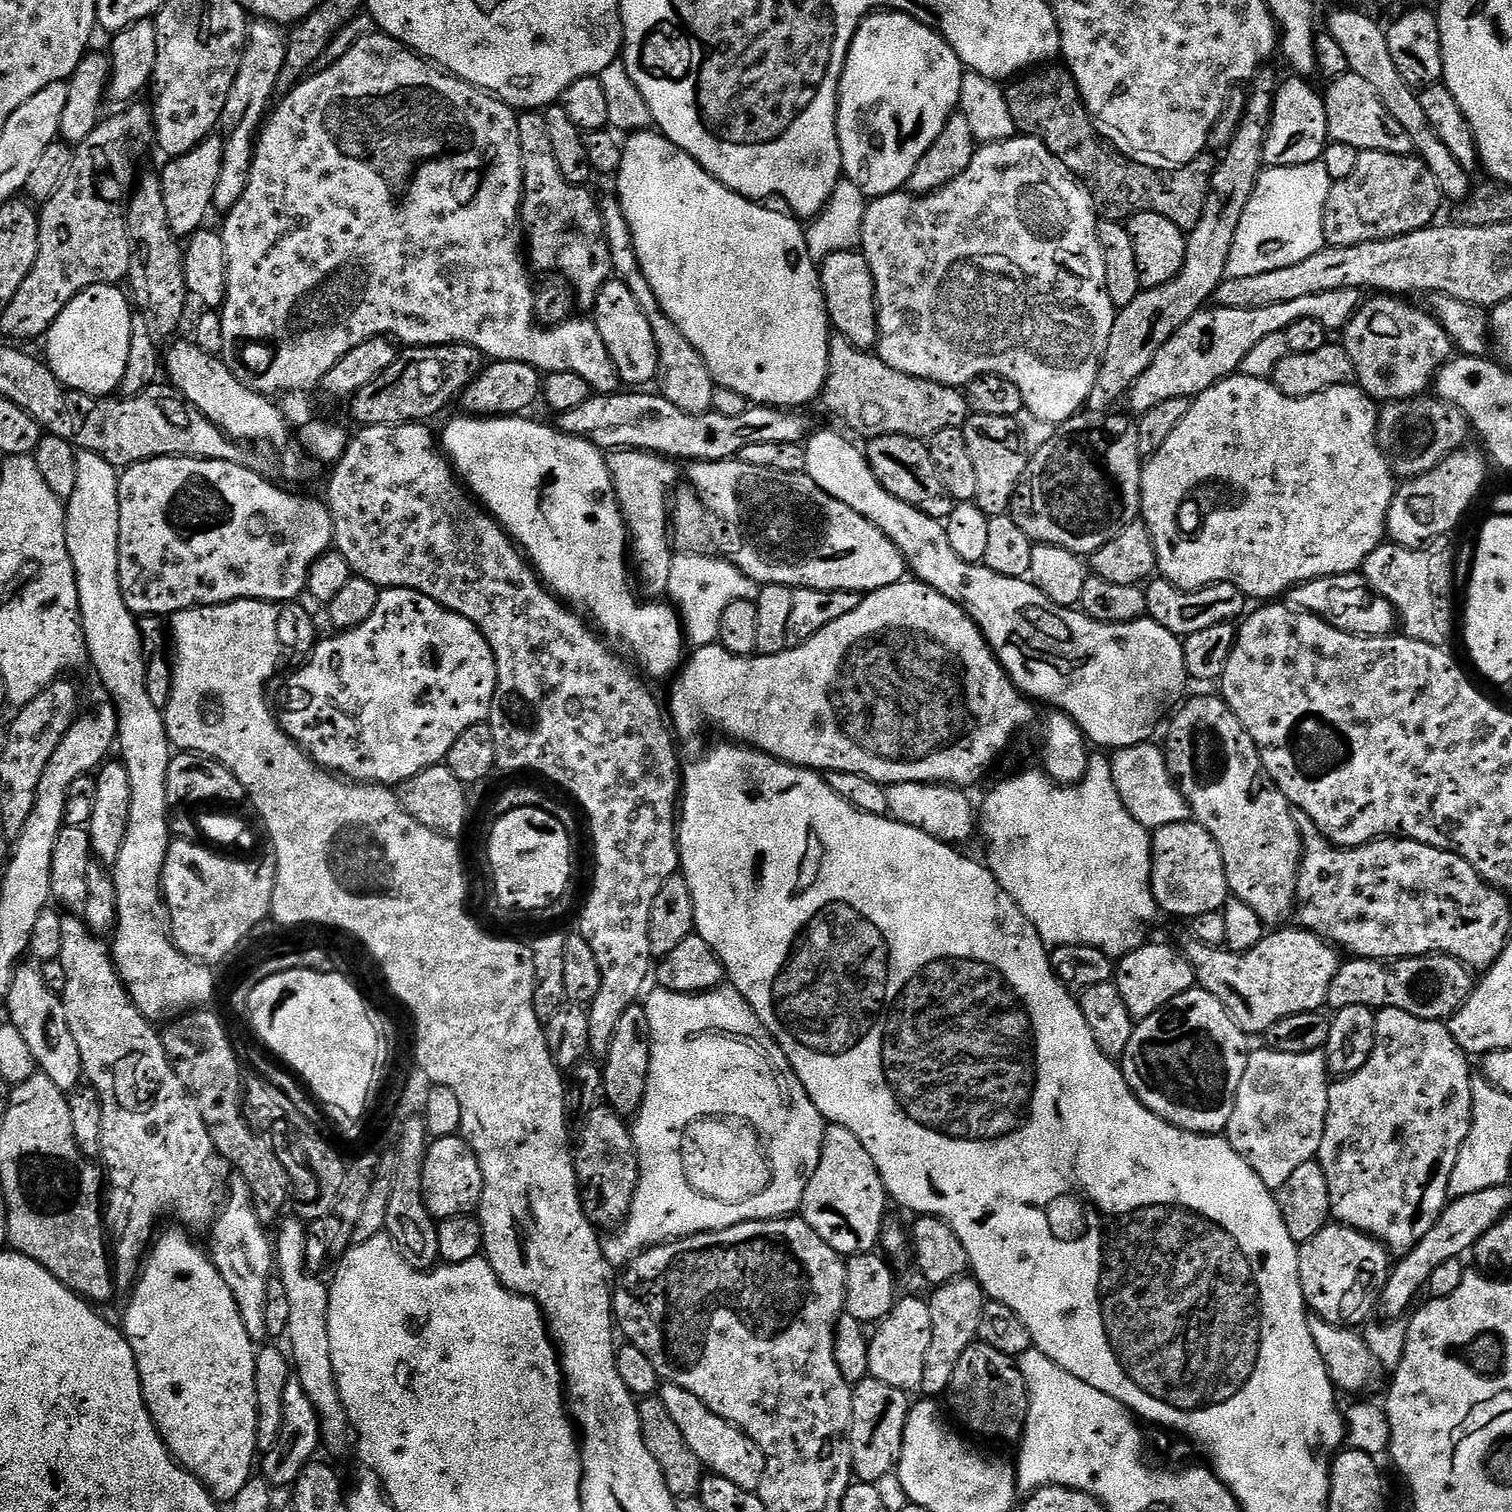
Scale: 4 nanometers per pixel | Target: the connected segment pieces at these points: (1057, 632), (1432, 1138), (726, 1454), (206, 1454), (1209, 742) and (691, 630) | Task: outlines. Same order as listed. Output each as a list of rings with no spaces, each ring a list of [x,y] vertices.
[[[815,432],[807,437],[804,448],[807,476],[826,494],[838,498],[838,502],[846,502],[846,506],[850,506],[855,512],[862,514],[862,518],[882,530],[882,534],[886,534],[886,538],[894,542],[894,546],[898,546],[904,556],[907,571],[919,583],[930,586],[938,590],[938,594],[953,600],[980,627],[984,641],[991,646],[997,662],[1008,671],[1012,684],[1020,691],[1020,695],[1027,696],[1033,702],[1041,700],[1042,703],[1049,704],[1049,709],[1064,713],[1100,750],[1119,750],[1147,744],[1155,737],[1152,735],[1155,734],[1160,719],[1162,724],[1169,711],[1168,703],[1172,703],[1172,706],[1181,703],[1185,695],[1184,683],[1189,683],[1190,680],[1181,637],[1151,618],[1131,620],[1125,624],[1098,622],[1083,610],[1063,608],[1050,602],[1050,598],[1046,598],[1046,594],[1042,594],[1042,590],[1038,590],[1027,579],[1004,577],[985,567],[983,563],[971,564],[958,558],[958,554],[954,554],[950,547],[947,527],[941,521],[922,514],[914,506],[890,495],[878,482],[878,478],[874,478],[867,455],[861,449],[859,452],[846,437],[839,436],[836,432]]]
[[[1382,1008],[1376,1012],[1376,1045],[1370,1058],[1357,1072],[1337,1079],[1328,1085],[1328,1109],[1326,1110],[1326,1126],[1322,1130],[1322,1146],[1318,1163],[1322,1166],[1322,1174],[1326,1174],[1326,1186],[1330,1190],[1331,1219],[1337,1224],[1345,1224],[1359,1232],[1365,1232],[1379,1240],[1393,1257],[1399,1258],[1410,1254],[1426,1234],[1438,1222],[1444,1213],[1450,1197],[1450,1170],[1454,1170],[1454,1162],[1458,1162],[1458,1150],[1470,1130],[1472,1121],[1472,1077],[1473,1069],[1468,1069],[1469,1057],[1454,1042],[1447,1023],[1439,1020],[1423,1020],[1414,1018],[1414,1014],[1406,1014],[1402,1010]]]
[[[661,1383],[658,1399],[666,1406],[670,1418],[674,1418],[678,1430],[682,1430],[686,1446],[690,1446],[690,1450],[709,1473],[726,1478],[734,1482],[734,1486],[742,1486],[742,1490],[747,1492],[756,1492],[759,1489],[764,1477],[764,1455],[741,1428],[711,1412],[701,1400],[694,1398],[694,1394],[682,1390],[677,1384]]]
[[[162,1232],[159,1233],[155,1243],[151,1245],[150,1255],[147,1257],[146,1263],[143,1265],[142,1271],[139,1273],[138,1279],[131,1289],[131,1291],[133,1290],[132,1301],[129,1302],[128,1309],[124,1312],[122,1331],[130,1346],[130,1350],[134,1354],[134,1362],[138,1366],[138,1378],[142,1386],[144,1405],[148,1407],[150,1418],[160,1432],[160,1437],[164,1439],[164,1444],[168,1447],[169,1454],[175,1458],[176,1463],[180,1467],[185,1468],[194,1479],[200,1481],[208,1489],[213,1500],[217,1502],[230,1502],[236,1497],[238,1490],[242,1490],[242,1486],[246,1486],[246,1482],[253,1479],[254,1465],[258,1460],[256,1391],[254,1390],[254,1370],[256,1369],[258,1348],[250,1338],[250,1334],[242,1322],[242,1314],[234,1302],[234,1296],[230,1294],[230,1288],[226,1286],[224,1276],[217,1270],[216,1263],[212,1261],[211,1255],[205,1249],[203,1252],[198,1245],[191,1244],[188,1241],[187,1234],[184,1232]]]
[[[1219,695],[1185,699],[1171,713],[1168,737],[1162,740],[1164,757],[1177,788],[1186,798],[1191,819],[1200,824],[1218,842],[1226,866],[1229,893],[1240,900],[1265,926],[1276,926],[1284,915],[1291,913],[1296,899],[1296,876],[1300,873],[1302,849],[1298,828],[1292,818],[1293,809],[1275,784],[1262,774],[1260,752],[1250,734],[1238,722]]]
[[[676,554],[672,557],[667,595],[682,621],[687,643],[692,646],[717,643],[720,638],[718,622],[722,622],[722,610],[726,610],[726,606],[730,606],[730,602],[735,600],[756,601],[761,589],[761,585],[747,577],[731,559],[715,560],[714,557],[712,554]]]

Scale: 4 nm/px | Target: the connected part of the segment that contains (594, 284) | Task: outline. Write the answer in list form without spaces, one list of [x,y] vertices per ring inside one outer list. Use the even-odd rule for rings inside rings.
[[[521,111],[516,121],[518,122],[518,142],[522,146],[524,200],[520,203],[520,223],[523,235],[526,237],[527,263],[533,269],[536,267],[540,272],[559,274],[570,285],[575,303],[579,307],[581,304],[588,310],[595,309],[597,294],[613,275],[610,246],[604,237],[602,214],[597,197],[592,197],[587,192],[589,190],[587,187],[571,184],[566,182],[566,178],[562,178],[562,170],[558,170],[558,162],[554,162],[554,150],[550,150],[550,134],[546,131],[546,118],[543,111]]]

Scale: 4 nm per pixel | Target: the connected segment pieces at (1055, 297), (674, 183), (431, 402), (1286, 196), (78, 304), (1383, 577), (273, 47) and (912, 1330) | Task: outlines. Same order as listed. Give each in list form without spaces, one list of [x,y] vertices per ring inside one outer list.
[[[1023,134],[1002,142],[980,144],[970,166],[966,166],[958,178],[929,196],[914,196],[907,190],[901,190],[869,199],[859,247],[870,266],[876,291],[880,338],[874,349],[875,355],[886,362],[886,366],[902,374],[939,384],[967,386],[977,378],[987,377],[1009,380],[1021,391],[1025,409],[1048,423],[1067,425],[1087,405],[1090,390],[1094,390],[1100,363],[1106,354],[1106,342],[1110,342],[1110,330],[1114,330],[1118,311],[1110,302],[1110,294],[1106,290],[1106,262],[1102,262],[1102,250],[1096,237],[1097,223],[1092,197],[1082,187],[1081,181],[1060,163],[1057,156],[1050,154],[1044,143],[1034,136]]]
[[[659,131],[633,132],[623,141],[622,147],[624,153],[620,171],[614,177],[614,192],[626,214],[640,269],[642,274],[646,274],[646,282],[650,282],[650,290],[654,290],[654,298],[658,298],[661,310],[667,314],[670,322],[674,322],[674,326],[678,326],[678,330],[682,330],[682,334],[686,334],[686,338],[690,338],[690,346],[694,346],[694,350],[702,354],[713,380],[721,388],[734,390],[734,394],[742,394],[756,406],[800,410],[803,409],[803,404],[810,403],[815,396],[817,399],[823,393],[824,379],[828,373],[830,321],[828,311],[824,309],[824,292],[820,289],[818,264],[808,252],[805,225],[787,211],[775,212],[772,208],[764,208],[768,206],[730,190],[714,179],[694,157],[683,152],[677,144],[671,144]]]
[[[453,344],[451,346],[408,346],[397,355],[396,360],[386,369],[382,370],[382,374],[378,374],[378,378],[374,378],[374,382],[366,382],[366,386],[362,386],[362,390],[358,390],[356,395],[351,397],[352,416],[357,420],[360,426],[386,426],[387,424],[418,424],[421,422],[431,421],[431,416],[436,416],[448,403],[455,401],[460,393],[467,388],[472,379],[478,375],[485,367],[486,357],[483,352],[479,352],[474,346],[469,344]]]
[[[1323,162],[1289,168],[1265,167],[1254,186],[1254,194],[1250,194],[1250,202],[1246,202],[1246,210],[1242,210],[1242,222],[1238,222],[1238,234],[1234,234],[1234,246],[1230,246],[1227,275],[1231,278],[1250,278],[1254,274],[1282,270],[1310,258],[1325,247],[1324,207],[1333,183]]]
[[[95,284],[82,290],[48,327],[46,339],[43,341],[44,348],[48,351],[48,356],[46,355],[48,368],[65,389],[73,388],[84,396],[96,396],[95,398],[111,397],[119,389],[125,373],[133,321],[134,308],[123,287],[114,284]]]
[[[1385,542],[1366,558],[1362,569],[1367,587],[1376,595],[1386,598],[1396,608],[1403,635],[1427,644],[1447,645],[1452,636],[1452,548],[1448,542],[1436,542],[1431,546],[1403,548],[1395,542]]]
[[[253,21],[249,25],[247,45],[239,63],[238,76],[234,80],[223,106],[218,125],[224,142],[222,150],[222,170],[214,186],[212,199],[215,211],[226,214],[231,210],[248,185],[248,175],[252,169],[252,153],[256,147],[257,134],[269,111],[270,100],[275,97],[278,75],[285,65],[287,39],[283,31],[271,21]]]
[[[908,1294],[908,1297],[897,1299],[896,1304],[890,1310],[890,1314],[876,1324],[876,1333],[868,1341],[869,1368],[868,1376],[878,1382],[886,1382],[886,1386],[894,1386],[905,1390],[919,1389],[924,1375],[924,1363],[926,1354],[930,1350],[930,1310],[927,1299],[916,1294]]]

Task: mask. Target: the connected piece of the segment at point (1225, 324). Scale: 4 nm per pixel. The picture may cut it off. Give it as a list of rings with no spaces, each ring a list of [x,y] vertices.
[[[1343,288],[1322,294],[1310,294],[1307,298],[1294,298],[1294,302],[1282,302],[1278,306],[1262,306],[1234,310],[1208,306],[1195,312],[1154,354],[1154,362],[1141,374],[1130,389],[1130,401],[1137,414],[1148,413],[1168,399],[1195,398],[1226,376],[1241,367],[1259,343],[1272,334],[1284,333],[1294,322],[1302,318],[1314,318],[1329,330],[1348,327],[1352,315],[1359,310],[1362,292],[1358,288]]]

